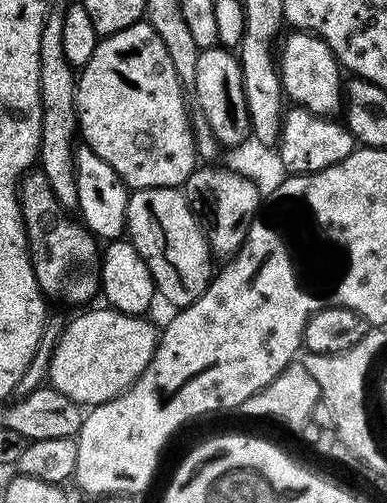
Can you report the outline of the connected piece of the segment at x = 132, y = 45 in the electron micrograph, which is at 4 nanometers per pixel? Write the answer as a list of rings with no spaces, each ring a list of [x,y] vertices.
[[[139,22],[128,26],[119,32],[111,32],[109,35],[103,35],[99,39],[96,50],[92,50],[92,58],[77,73],[76,87],[74,90],[74,111],[78,114],[78,132],[80,140],[85,147],[92,149],[112,170],[116,170],[119,178],[126,183],[127,189],[135,188],[178,188],[185,185],[188,177],[193,174],[196,167],[196,155],[194,149],[193,130],[190,127],[190,112],[188,111],[188,96],[182,92],[180,78],[177,76],[176,68],[172,64],[172,58],[169,57],[168,49],[162,38],[150,24]]]

